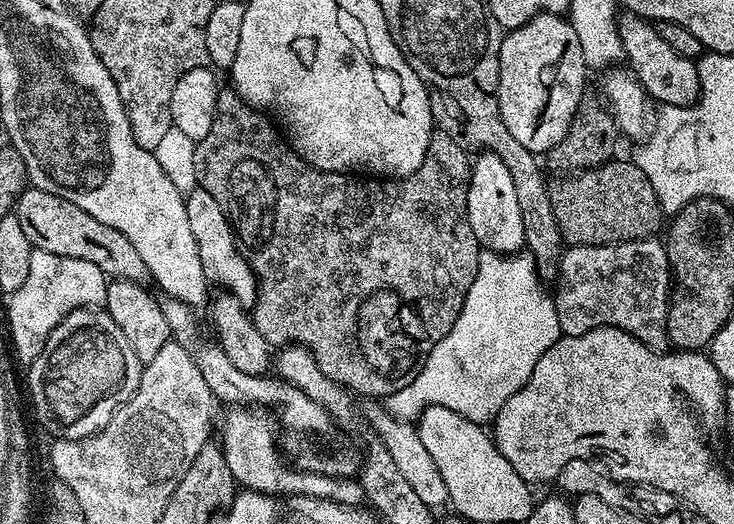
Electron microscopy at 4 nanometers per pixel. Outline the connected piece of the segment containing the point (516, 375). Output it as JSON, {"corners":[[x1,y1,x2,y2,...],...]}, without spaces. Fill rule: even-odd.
{"corners":[[481,251,478,274,454,326,430,350,413,382,387,399,389,413,395,419,410,420,430,405,438,405,476,423,484,424,495,419,506,401,529,380,534,366,538,366,538,358,542,358,542,354,546,354,546,350,550,350,562,335,555,299,543,287,545,285,536,272,536,259,528,251,511,254]]}

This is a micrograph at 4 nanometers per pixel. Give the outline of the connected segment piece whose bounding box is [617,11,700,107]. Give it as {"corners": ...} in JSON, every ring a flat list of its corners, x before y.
{"corners":[[625,11,619,17,617,30,621,35,623,59,628,60,627,67,657,105,686,107,695,104,700,96,696,60,687,60,682,54,678,54,674,46,660,37,659,29,653,23,634,12]]}

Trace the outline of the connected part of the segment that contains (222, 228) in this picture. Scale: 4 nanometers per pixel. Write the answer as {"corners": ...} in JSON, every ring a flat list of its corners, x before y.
{"corners":[[199,186,187,193,184,205,186,218,190,218,190,231,194,233,194,242,198,242,198,258,202,258,202,270,206,278,215,283,217,280,219,287,229,292,244,309,251,309,256,303,256,276,248,265,247,255,242,251,236,233,228,223,227,214]]}

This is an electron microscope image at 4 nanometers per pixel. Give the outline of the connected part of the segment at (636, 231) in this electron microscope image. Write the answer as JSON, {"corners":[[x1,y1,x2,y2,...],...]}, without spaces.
{"corners":[[609,158,597,168,565,175,551,181,548,197,554,206,554,218,569,245,606,246,627,240,647,240,657,235,666,215,650,178,631,159]]}

